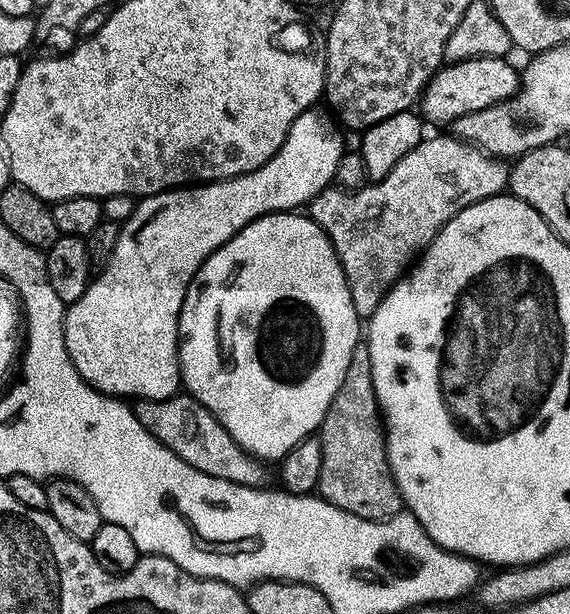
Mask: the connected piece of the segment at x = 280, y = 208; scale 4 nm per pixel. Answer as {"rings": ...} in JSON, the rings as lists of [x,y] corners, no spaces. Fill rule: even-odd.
{"rings":[[[320,106],[307,108],[301,116],[294,118],[294,122],[286,134],[286,142],[282,142],[278,154],[274,154],[274,158],[270,158],[270,162],[266,162],[258,170],[247,172],[241,176],[232,176],[229,180],[200,182],[195,186],[181,186],[166,192],[157,192],[154,196],[143,197],[133,207],[130,218],[120,225],[118,242],[114,246],[114,254],[110,254],[107,264],[103,265],[101,272],[104,273],[101,276],[99,273],[89,283],[86,294],[82,294],[82,298],[78,298],[72,304],[67,305],[64,313],[64,345],[70,354],[72,364],[76,367],[78,374],[84,381],[91,384],[92,387],[97,388],[99,392],[107,392],[109,396],[117,398],[129,398],[128,396],[132,396],[131,398],[139,398],[141,400],[165,400],[177,395],[181,391],[180,311],[182,310],[182,302],[188,293],[190,282],[194,278],[194,274],[204,265],[204,260],[210,254],[214,254],[214,250],[221,248],[230,238],[237,236],[247,224],[254,222],[259,216],[268,216],[272,212],[286,212],[299,209],[299,204],[307,205],[319,192],[324,191],[336,179],[338,158],[342,158],[342,154],[346,150],[346,144],[344,144],[343,138],[340,137],[341,129],[338,127],[337,121],[323,107],[321,108]]]}

